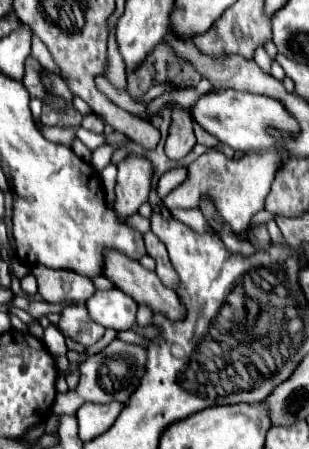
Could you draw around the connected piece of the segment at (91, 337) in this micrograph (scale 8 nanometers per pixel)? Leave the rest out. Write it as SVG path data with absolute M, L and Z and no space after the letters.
M68 304L60 312L60 322L56 328L64 338L70 338L84 348L96 344L104 336L104 326L96 324L86 310L86 304Z

